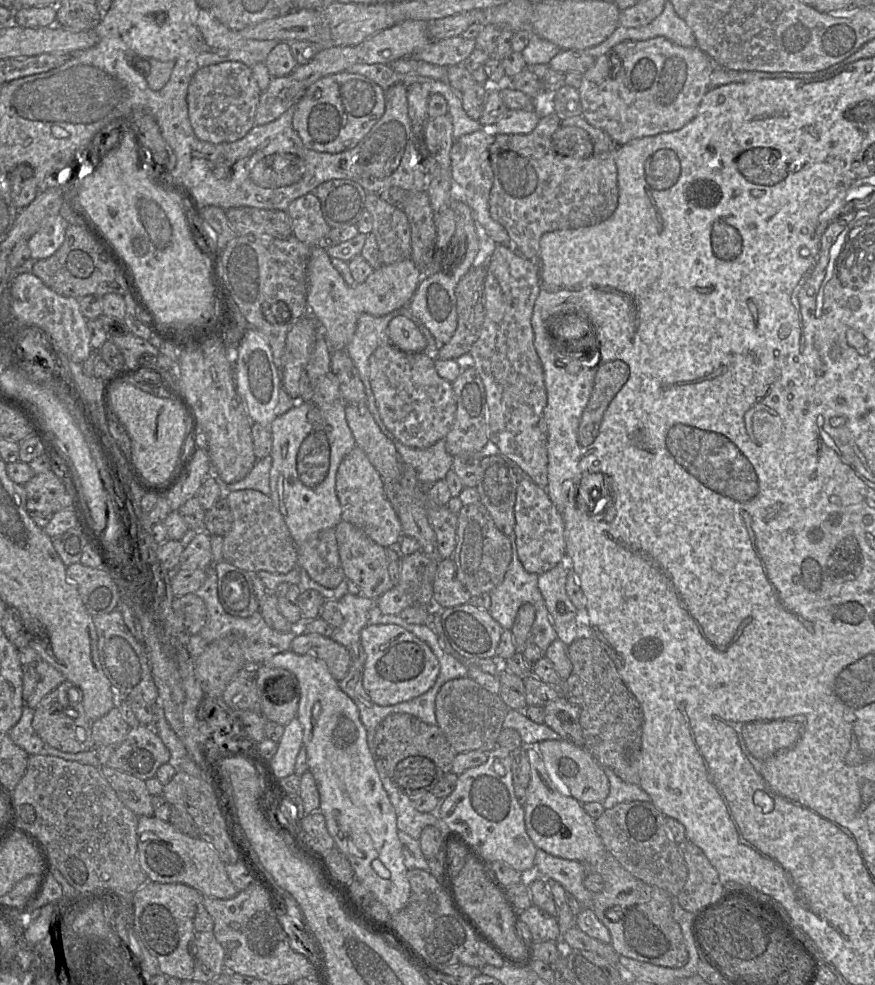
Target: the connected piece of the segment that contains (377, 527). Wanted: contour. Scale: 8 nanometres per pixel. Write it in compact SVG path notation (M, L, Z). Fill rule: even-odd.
M355 446L339 465L336 473L336 494L342 509L342 521L353 524L384 548L400 541L403 536L402 526L385 495L383 481L358 446Z

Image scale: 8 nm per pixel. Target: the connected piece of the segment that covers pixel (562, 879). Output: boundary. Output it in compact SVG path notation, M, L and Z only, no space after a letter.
M537 849L534 868L541 878L558 882L568 895L577 899L583 909L593 909L594 894L588 891L583 884L586 877L585 865L578 861L554 857Z

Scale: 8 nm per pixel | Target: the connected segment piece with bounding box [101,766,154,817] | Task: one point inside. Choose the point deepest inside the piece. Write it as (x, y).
(132, 792)

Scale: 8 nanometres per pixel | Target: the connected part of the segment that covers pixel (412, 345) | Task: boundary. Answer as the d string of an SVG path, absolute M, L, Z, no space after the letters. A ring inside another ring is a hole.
M404 315L394 317L387 330L390 343L404 352L428 350L428 343L415 322Z

